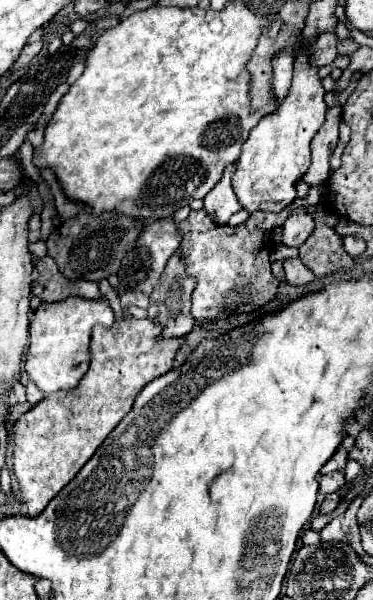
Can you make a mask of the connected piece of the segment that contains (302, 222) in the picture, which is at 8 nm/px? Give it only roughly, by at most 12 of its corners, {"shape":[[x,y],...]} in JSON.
{"shape":[[295,208],[283,224],[283,244],[301,246],[313,232],[313,216]]}

